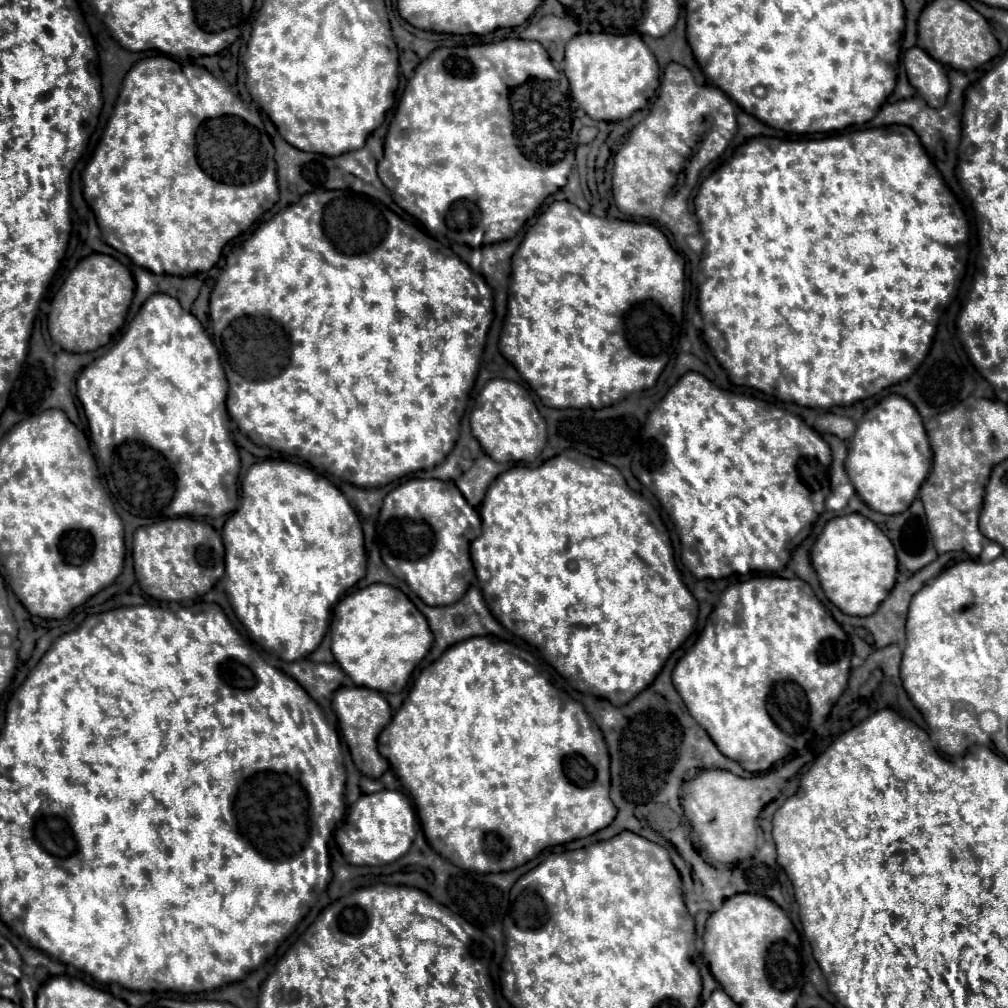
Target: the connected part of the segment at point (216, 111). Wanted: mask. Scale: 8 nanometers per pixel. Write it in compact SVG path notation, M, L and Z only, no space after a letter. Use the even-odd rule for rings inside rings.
M158 55L158 57L148 57L148 59L142 59L142 61L138 61L128 73L126 73L126 77L124 77L124 81L122 81L122 89L120 89L120 95L118 95L118 99L116 99L116 107L114 107L114 113L112 113L112 117L110 117L110 121L108 121L108 125L106 125L106 129L104 129L104 139L100 139L100 143L98 143L98 147L96 147L96 151L94 151L94 157L91 157L89 163L86 166L86 171L84 171L84 175L82 175L82 181L84 181L84 197L86 197L86 201L88 201L88 195L90 195L90 209L94 211L94 215L96 215L96 221L98 221L98 225L100 225L100 229L102 229L102 235L104 235L104 241L108 243L108 245L112 245L116 251L120 251L122 255L126 255L126 257L130 257L136 265L140 265L140 263L144 263L144 269L150 269L152 273L168 273L168 275L180 275L180 277L186 277L186 275L192 275L192 273L204 273L204 271L210 271L212 267L216 265L222 258L226 258L227 256L223 256L224 248L233 240L236 239L240 234L247 233L251 228L255 228L258 223L260 215L262 213L266 213L266 211L272 209L272 205L278 201L278 185L276 185L276 163L274 163L274 147L272 147L272 143L270 143L270 137L266 135L264 132L264 126L262 120L258 113L256 113L251 107L249 107L238 95L228 95L225 93L225 97L220 98L220 80L216 78L215 75L212 75L208 70L203 67L199 67L196 65L181 65L176 63L176 61L170 57L166 57L166 55ZM208 117L218 117L218 119L212 119L212 123L208 123L208 125L204 125L206 129L202 129L200 131L200 141L198 141L198 161L200 161L200 165L202 165L202 169L210 175L206 175L202 169L200 169L200 165L198 165L197 157L196 157L196 129L200 127L200 123L204 121L204 119L208 119Z

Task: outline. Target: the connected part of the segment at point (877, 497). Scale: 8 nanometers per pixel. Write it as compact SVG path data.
M900 395L884 397L863 415L846 457L846 473L856 493L870 509L884 515L898 515L910 507L931 465L932 451L923 421L916 407Z

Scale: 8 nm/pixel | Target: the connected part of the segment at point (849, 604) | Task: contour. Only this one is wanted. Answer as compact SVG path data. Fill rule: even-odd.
M860 513L830 519L810 555L826 597L846 615L872 615L894 587L898 573L894 545L876 523Z

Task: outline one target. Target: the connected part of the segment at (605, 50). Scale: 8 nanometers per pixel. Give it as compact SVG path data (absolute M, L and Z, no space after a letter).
M580 33L580 35L572 37L572 39L566 43L564 62L564 73L569 81L570 97L580 105L592 119L596 119L596 121L620 121L620 119L628 119L634 111L642 109L642 107L648 103L648 99L654 95L654 91L656 91L656 87L658 87L658 73L660 73L660 69L658 69L656 57L654 57L652 51L644 45L644 41L642 41L640 35L620 35L620 37L618 37L618 35L608 35L608 33Z

